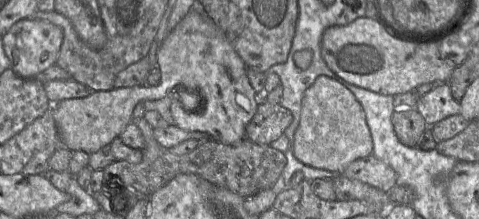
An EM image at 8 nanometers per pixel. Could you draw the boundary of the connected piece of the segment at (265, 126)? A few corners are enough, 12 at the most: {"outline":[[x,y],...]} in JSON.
{"outline":[[260,101],[245,138],[270,145],[292,121],[280,104]]}

